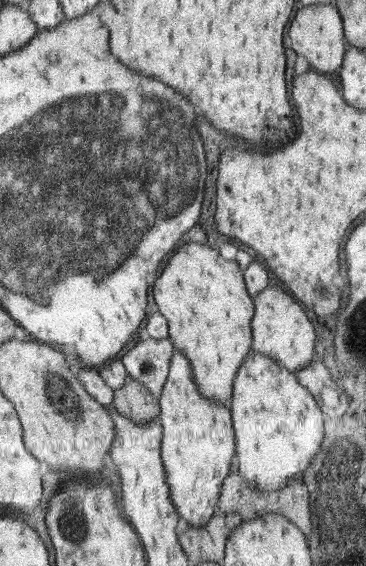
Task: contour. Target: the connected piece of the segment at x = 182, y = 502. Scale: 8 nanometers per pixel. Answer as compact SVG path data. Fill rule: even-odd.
M175 351L171 359L168 381L159 399L164 429L163 464L171 500L181 519L193 528L203 528L219 509L224 483L237 456L232 409L219 401L205 399L195 383L191 361L181 351Z

